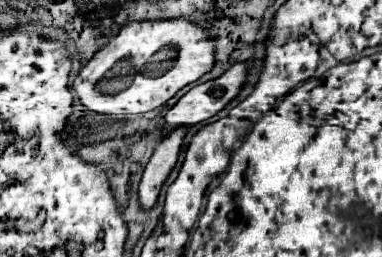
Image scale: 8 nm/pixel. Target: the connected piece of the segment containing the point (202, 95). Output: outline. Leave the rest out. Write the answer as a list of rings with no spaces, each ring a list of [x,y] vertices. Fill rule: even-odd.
[[[236,63],[218,79],[192,87],[174,107],[166,111],[166,125],[162,127],[162,135],[168,135],[178,127],[190,127],[214,117],[220,109],[226,107],[226,103],[230,103],[238,95],[240,87],[244,85],[244,77],[246,65]]]

